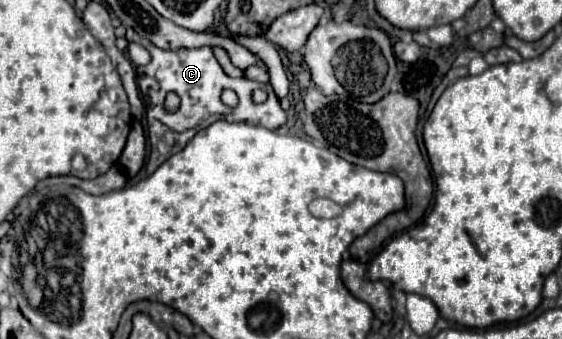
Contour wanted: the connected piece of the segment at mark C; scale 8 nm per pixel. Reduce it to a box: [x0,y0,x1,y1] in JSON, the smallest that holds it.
[126,28,260,174]

